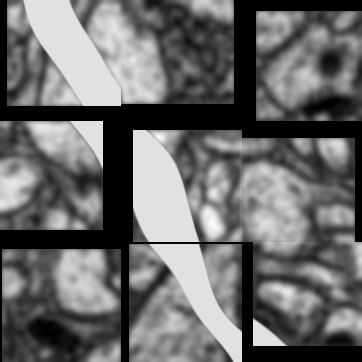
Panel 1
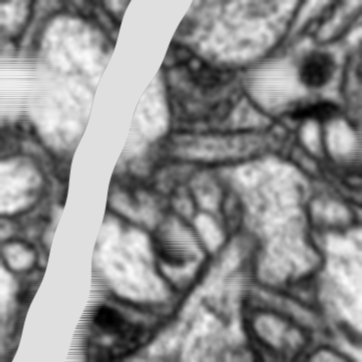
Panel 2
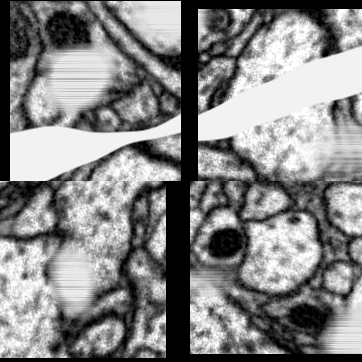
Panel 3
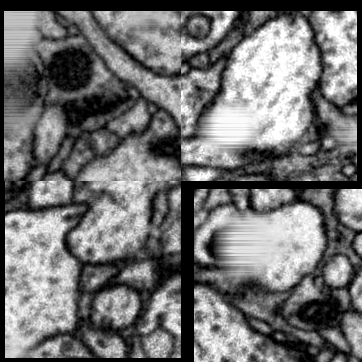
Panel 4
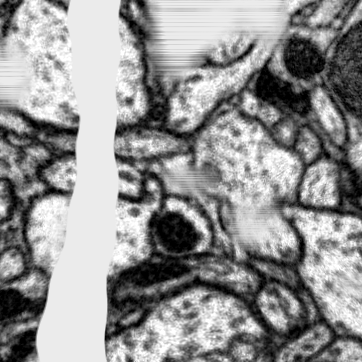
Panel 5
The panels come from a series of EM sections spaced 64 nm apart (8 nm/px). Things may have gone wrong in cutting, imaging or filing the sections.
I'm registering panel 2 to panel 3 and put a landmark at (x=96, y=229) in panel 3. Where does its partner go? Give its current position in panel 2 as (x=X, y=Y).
(x=271, y=221)

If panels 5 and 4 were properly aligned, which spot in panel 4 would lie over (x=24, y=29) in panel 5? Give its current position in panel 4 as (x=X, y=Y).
(x=303, y=41)

